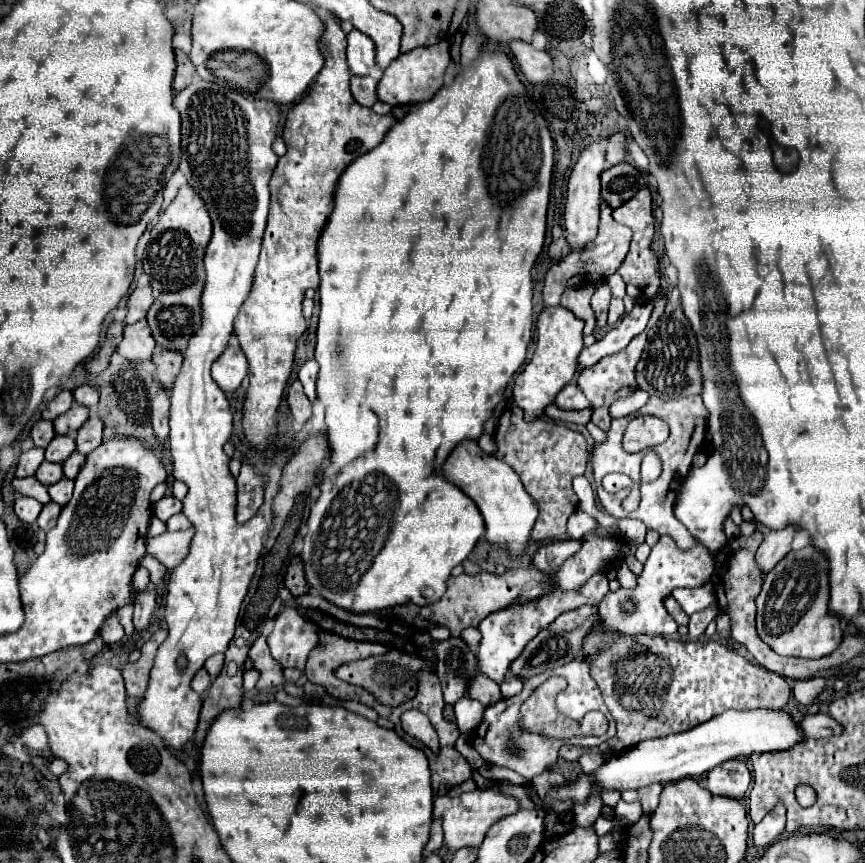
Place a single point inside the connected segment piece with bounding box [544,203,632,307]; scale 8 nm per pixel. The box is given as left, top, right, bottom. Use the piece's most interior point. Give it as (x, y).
(601, 258)

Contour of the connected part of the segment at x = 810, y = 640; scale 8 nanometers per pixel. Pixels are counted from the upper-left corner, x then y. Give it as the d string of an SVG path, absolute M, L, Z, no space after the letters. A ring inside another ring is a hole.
M796 529L768 531L756 553L756 563L762 573L768 573L762 583L762 591L756 597L758 637L774 649L778 655L798 659L820 659L830 655L842 641L840 619L828 611L828 561L822 551L812 545L790 551ZM780 561L780 563L778 563ZM778 563L778 565L776 565Z

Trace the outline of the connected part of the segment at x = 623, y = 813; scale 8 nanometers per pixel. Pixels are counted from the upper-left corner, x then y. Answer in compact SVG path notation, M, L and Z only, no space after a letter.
M618 801L618 805L616 805L614 809L616 809L616 815L618 815L618 817L628 819L630 823L636 823L636 821L642 817L642 805L640 805L638 801L634 801L634 803Z

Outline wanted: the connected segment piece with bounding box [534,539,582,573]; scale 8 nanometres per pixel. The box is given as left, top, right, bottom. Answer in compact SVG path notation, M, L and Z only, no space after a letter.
M552 541L548 545L542 545L534 555L534 565L544 573L554 573L566 557L574 555L580 549L580 541Z

